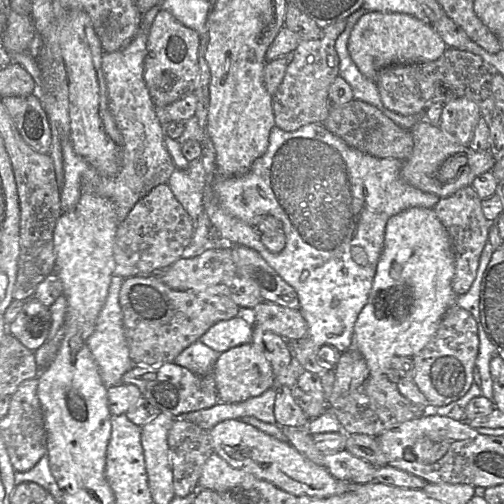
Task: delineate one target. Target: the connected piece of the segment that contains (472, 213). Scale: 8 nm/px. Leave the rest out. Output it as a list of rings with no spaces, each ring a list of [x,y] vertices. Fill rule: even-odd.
[[[469,185],[450,196],[441,198],[432,208],[450,238],[454,257],[452,288],[458,296],[470,289],[476,277],[482,250],[488,242],[491,222],[485,218],[481,202],[476,191]]]

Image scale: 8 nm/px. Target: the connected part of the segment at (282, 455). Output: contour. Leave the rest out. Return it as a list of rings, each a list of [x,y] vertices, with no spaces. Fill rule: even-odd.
[[[227,419],[209,431],[212,450],[233,468],[253,474],[259,479],[296,496],[326,498],[347,491],[350,482],[334,478],[326,467],[309,460],[289,442],[280,441],[239,419]]]

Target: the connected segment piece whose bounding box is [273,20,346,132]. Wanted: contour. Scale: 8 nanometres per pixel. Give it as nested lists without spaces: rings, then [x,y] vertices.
[[[346,20],[335,22],[323,28],[319,38],[300,41],[293,51],[283,80],[273,95],[275,126],[292,132],[307,124],[321,124],[327,118],[330,109],[329,87],[339,76],[335,42],[345,25]]]

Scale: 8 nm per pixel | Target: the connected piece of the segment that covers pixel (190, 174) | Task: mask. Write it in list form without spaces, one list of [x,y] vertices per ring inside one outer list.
[[[199,158],[189,162],[186,169],[175,169],[167,185],[194,223],[203,210],[204,188],[210,176]]]

